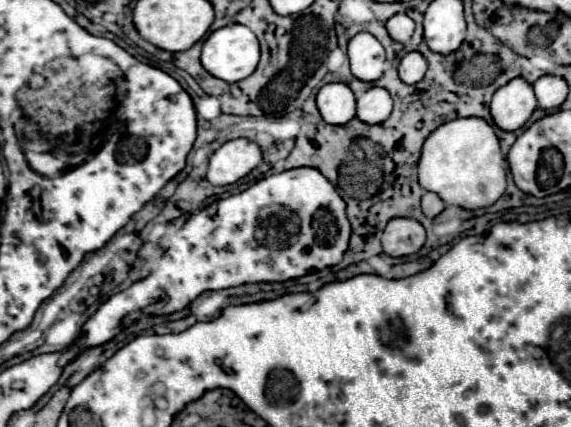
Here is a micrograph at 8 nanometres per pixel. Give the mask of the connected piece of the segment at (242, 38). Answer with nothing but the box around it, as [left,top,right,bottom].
[200,23,260,83]

